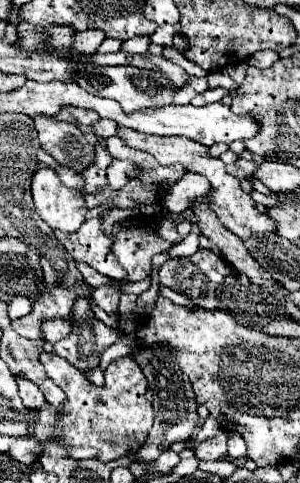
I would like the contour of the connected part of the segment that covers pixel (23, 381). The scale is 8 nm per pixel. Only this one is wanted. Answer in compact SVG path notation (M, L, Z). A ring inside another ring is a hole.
M23 376L17 378L17 384L19 384L19 396L23 400L23 406L29 410L41 410L41 406L45 404L43 392Z

